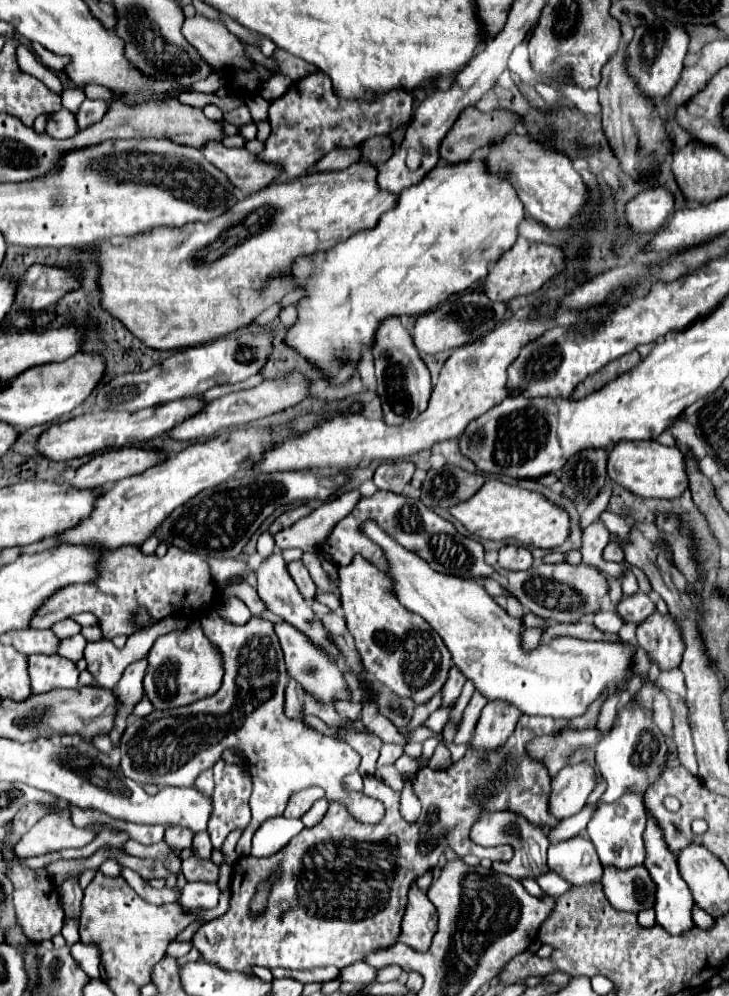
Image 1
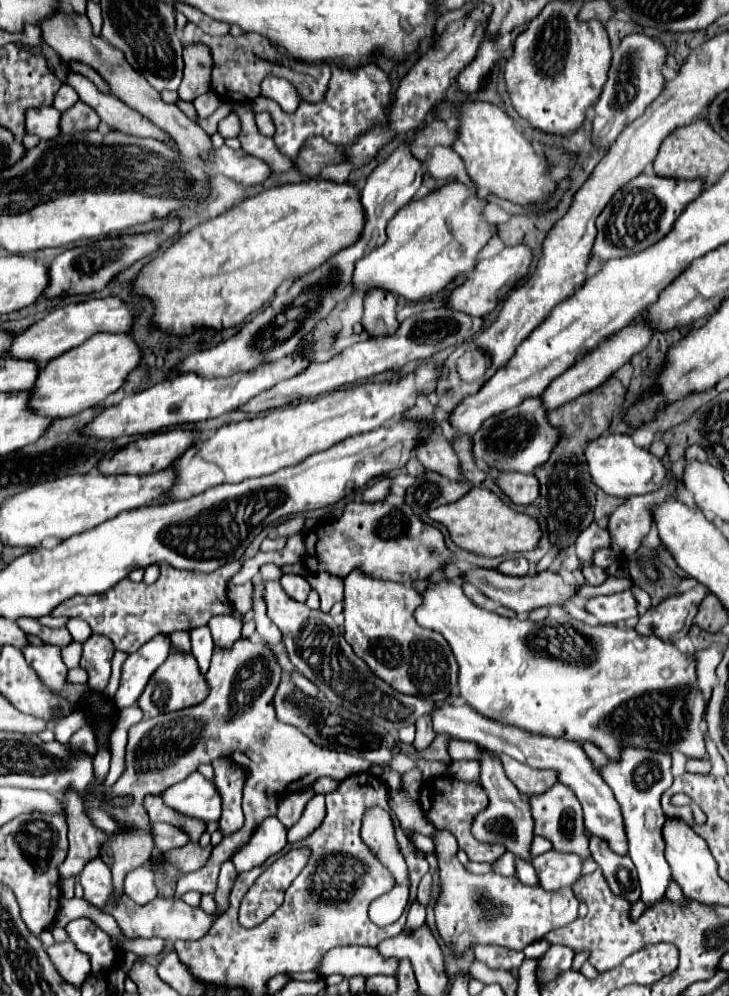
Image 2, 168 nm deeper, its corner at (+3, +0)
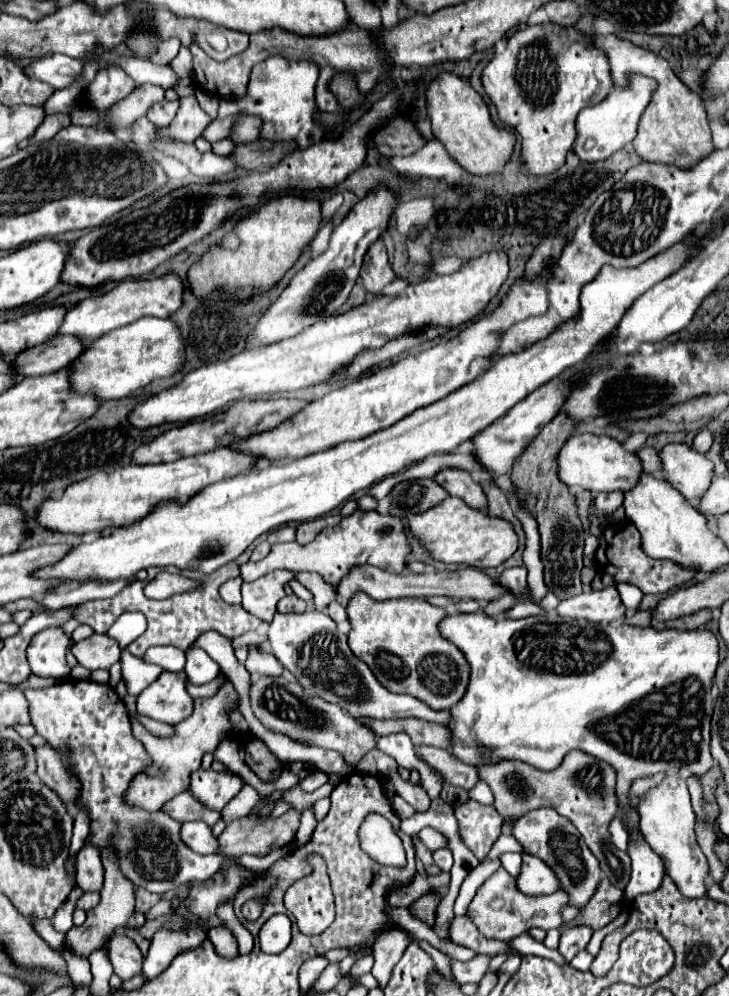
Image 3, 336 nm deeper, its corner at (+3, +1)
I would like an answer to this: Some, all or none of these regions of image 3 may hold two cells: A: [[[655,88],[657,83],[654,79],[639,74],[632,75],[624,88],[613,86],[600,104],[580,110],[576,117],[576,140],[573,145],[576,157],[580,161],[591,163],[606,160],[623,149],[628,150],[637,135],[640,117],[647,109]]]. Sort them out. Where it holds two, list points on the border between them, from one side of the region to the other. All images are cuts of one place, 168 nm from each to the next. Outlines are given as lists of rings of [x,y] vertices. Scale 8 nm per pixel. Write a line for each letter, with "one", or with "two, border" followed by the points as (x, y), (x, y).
A: one

